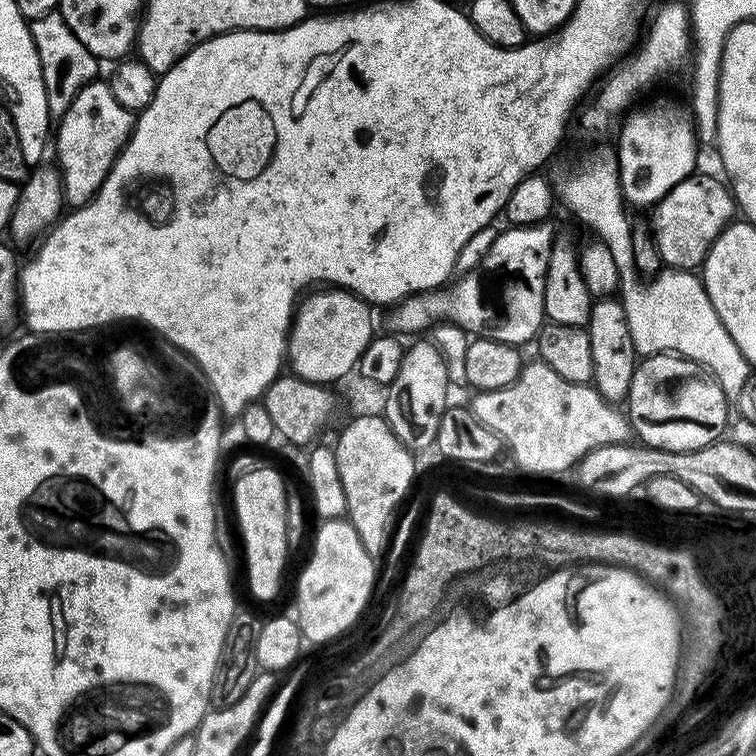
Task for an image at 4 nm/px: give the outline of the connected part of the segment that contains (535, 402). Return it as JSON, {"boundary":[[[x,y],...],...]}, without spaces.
{"boundary":[[[539,358],[525,363],[520,369],[518,378],[510,382],[510,386],[502,386],[498,390],[476,392],[473,395],[470,410],[482,424],[490,424],[494,429],[504,432],[509,443],[516,448],[516,456],[527,468],[543,469],[547,474],[559,474],[572,462],[582,459],[596,448],[605,445],[623,445],[630,436],[630,425],[625,413],[619,407],[605,400],[592,384],[575,384],[566,382],[559,374],[554,374],[550,366]]]}

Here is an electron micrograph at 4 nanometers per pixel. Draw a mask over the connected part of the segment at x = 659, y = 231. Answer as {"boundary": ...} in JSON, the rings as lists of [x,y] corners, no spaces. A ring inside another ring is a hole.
{"boundary":[[[716,176],[686,177],[654,205],[650,219],[652,236],[658,246],[661,265],[669,269],[696,270],[703,265],[714,242],[733,223],[738,210],[732,189]],[[724,183],[724,184],[723,184]]]}

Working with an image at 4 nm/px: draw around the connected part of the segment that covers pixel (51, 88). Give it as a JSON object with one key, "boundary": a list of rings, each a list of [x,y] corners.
{"boundary":[[[58,10],[47,12],[42,18],[31,21],[29,28],[35,50],[38,51],[39,64],[42,66],[48,114],[53,121],[58,122],[77,97],[78,90],[99,75],[100,62],[78,41]]]}

